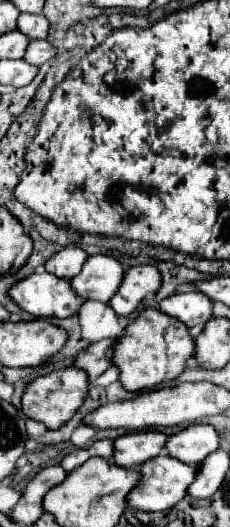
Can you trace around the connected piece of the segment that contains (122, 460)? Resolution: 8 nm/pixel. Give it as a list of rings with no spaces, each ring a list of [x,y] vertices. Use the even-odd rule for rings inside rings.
[[[150,429],[122,435],[114,441],[114,463],[122,467],[142,465],[160,455],[166,441],[168,441],[166,433]]]

